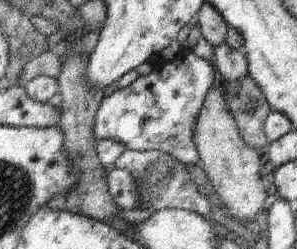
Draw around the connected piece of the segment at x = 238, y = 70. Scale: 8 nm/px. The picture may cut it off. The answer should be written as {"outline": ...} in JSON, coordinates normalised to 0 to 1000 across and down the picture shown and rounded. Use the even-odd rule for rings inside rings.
{"outline":[[[761,173],[717,189],[714,257],[758,329],[795,329],[835,301],[835,249],[811,205],[781,201]]]}

